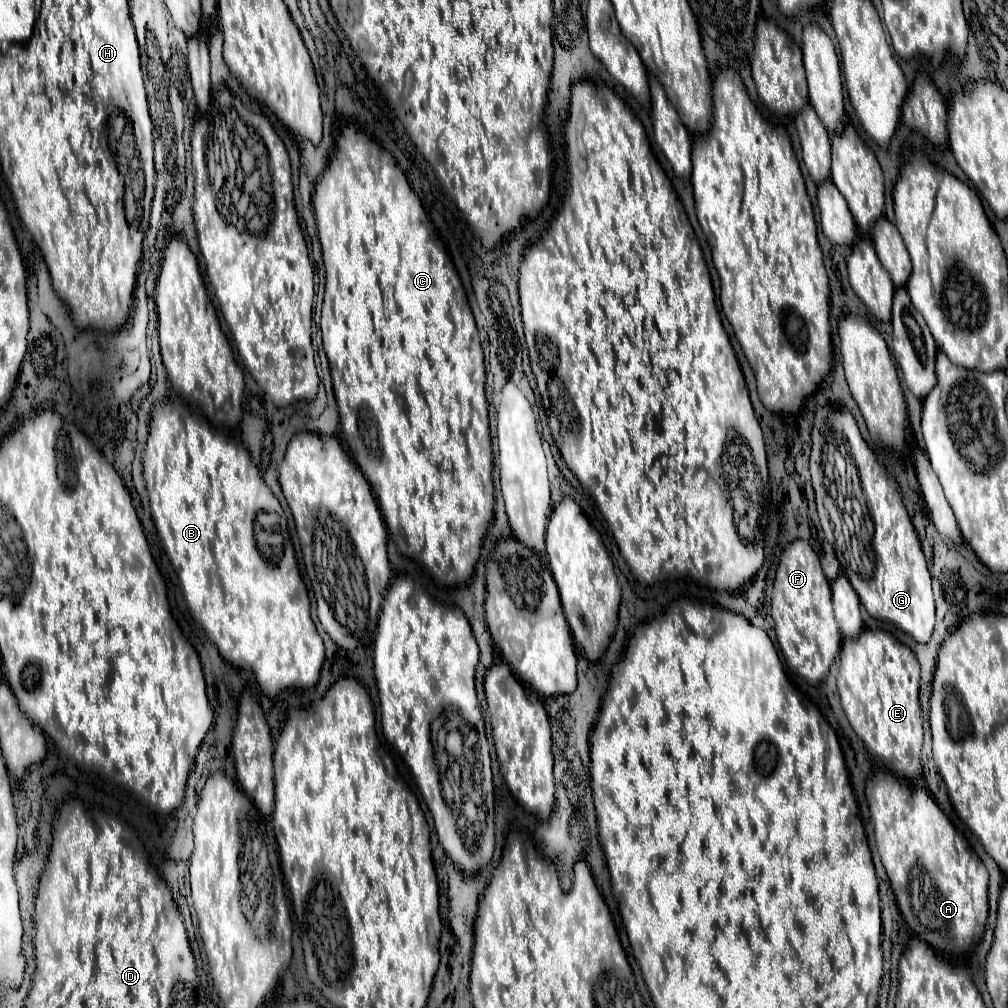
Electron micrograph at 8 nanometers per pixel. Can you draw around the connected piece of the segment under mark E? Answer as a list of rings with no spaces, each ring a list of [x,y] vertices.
[[[863,629],[857,639],[845,639],[839,657],[837,689],[843,711],[875,759],[895,775],[915,779],[921,773],[921,667],[915,653],[887,631]]]

